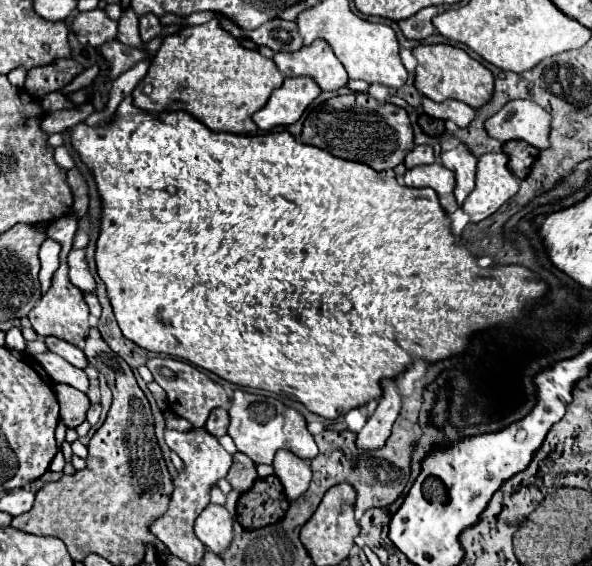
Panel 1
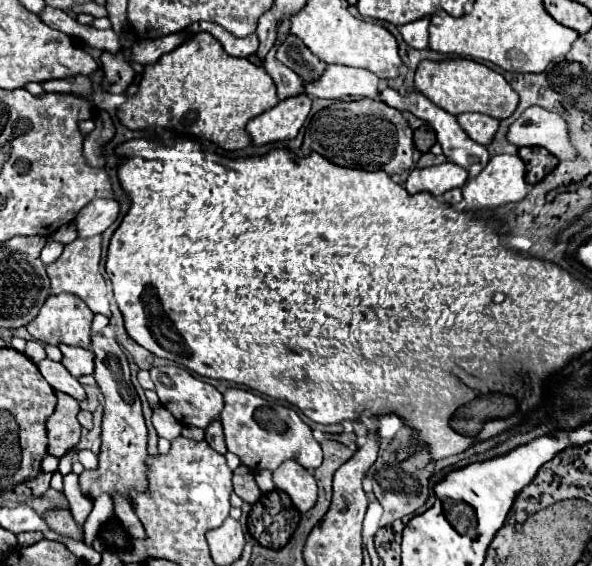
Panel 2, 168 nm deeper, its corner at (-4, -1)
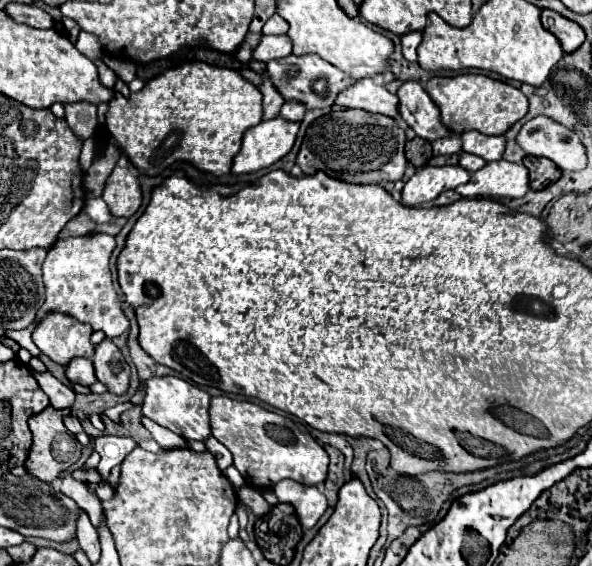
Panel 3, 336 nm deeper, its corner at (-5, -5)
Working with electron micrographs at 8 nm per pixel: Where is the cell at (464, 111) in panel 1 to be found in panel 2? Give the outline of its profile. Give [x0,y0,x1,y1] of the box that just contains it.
[457,113,499,145]

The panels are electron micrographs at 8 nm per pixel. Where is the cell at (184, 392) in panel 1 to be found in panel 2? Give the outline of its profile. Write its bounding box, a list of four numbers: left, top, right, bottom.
[151,365,223,429]

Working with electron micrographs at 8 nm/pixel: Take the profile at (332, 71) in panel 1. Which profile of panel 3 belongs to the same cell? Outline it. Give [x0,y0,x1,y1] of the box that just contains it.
[338,77,400,119]

